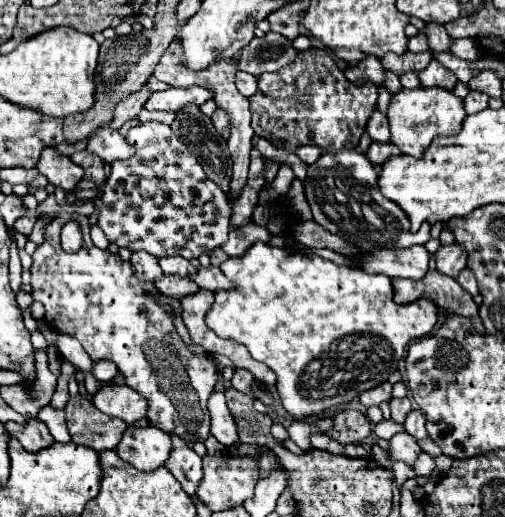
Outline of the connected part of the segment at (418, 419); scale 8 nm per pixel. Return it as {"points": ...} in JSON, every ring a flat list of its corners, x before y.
{"points":[[411,410,407,420,405,420,405,430,419,442,423,438,427,438,427,430,425,430,425,416,419,410]]}

